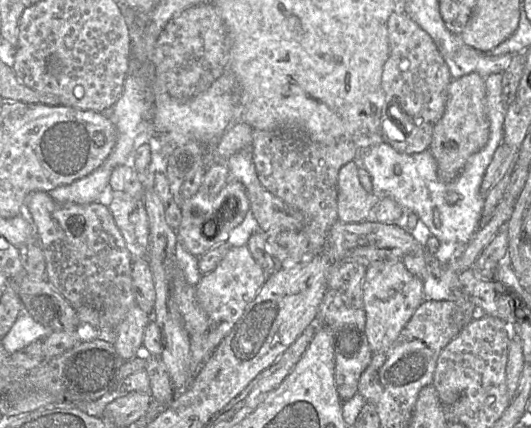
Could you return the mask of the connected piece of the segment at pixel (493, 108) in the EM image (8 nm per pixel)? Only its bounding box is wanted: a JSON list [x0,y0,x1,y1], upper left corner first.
[357,73,507,244]

